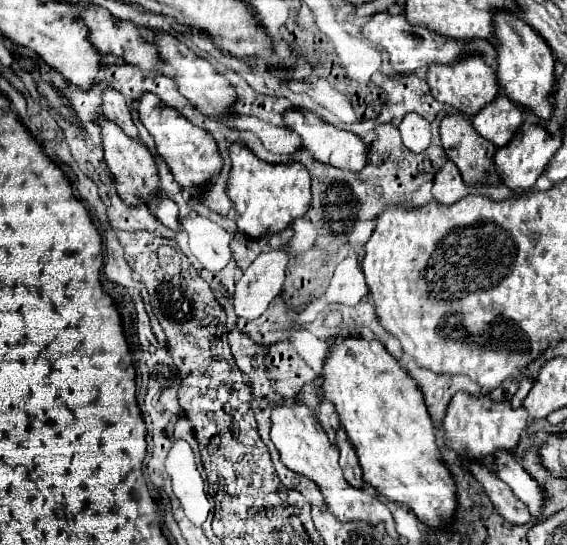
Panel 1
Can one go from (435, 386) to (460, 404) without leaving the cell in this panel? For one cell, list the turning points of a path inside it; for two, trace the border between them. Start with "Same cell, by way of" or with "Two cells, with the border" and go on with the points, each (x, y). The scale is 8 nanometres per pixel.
Two cells, with the border (438, 430), (442, 425), (448, 402), (451, 401), (451, 399), (457, 393), (463, 392), (475, 397), (480, 397), (482, 395), (482, 392)

